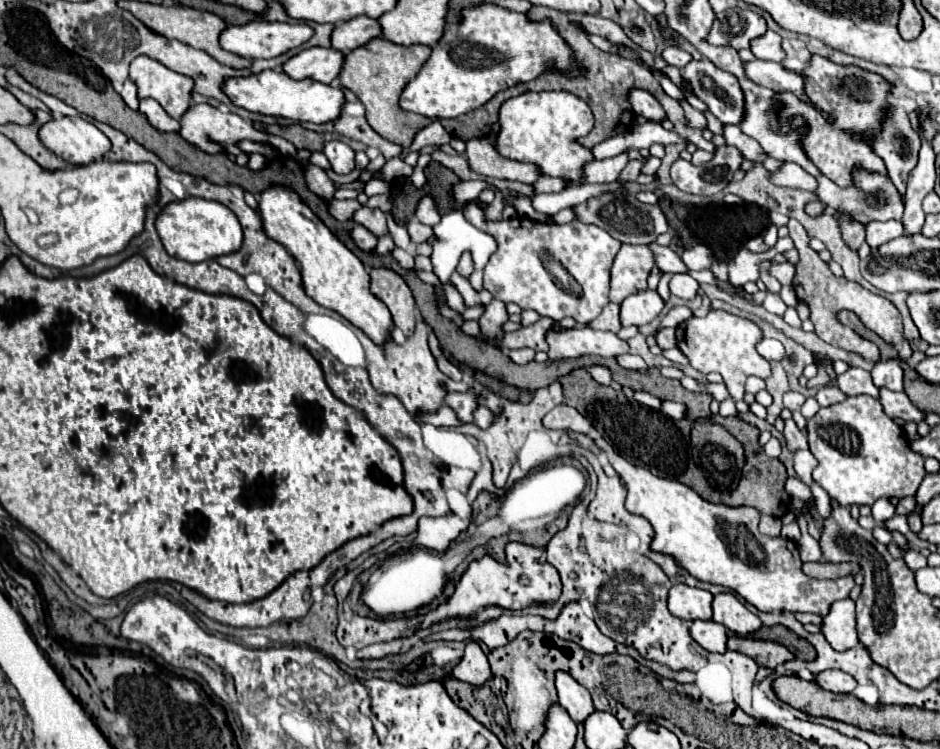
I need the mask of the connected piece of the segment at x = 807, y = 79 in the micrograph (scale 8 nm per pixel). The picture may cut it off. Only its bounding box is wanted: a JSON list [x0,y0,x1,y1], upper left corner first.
[774,54,892,186]

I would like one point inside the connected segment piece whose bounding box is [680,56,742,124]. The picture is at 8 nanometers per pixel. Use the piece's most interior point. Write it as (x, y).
(720, 91)

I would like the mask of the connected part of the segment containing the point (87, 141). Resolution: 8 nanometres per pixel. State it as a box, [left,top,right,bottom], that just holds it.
[38,116,110,166]

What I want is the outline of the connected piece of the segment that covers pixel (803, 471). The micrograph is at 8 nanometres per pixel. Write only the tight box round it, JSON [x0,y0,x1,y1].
[794,450,816,486]

